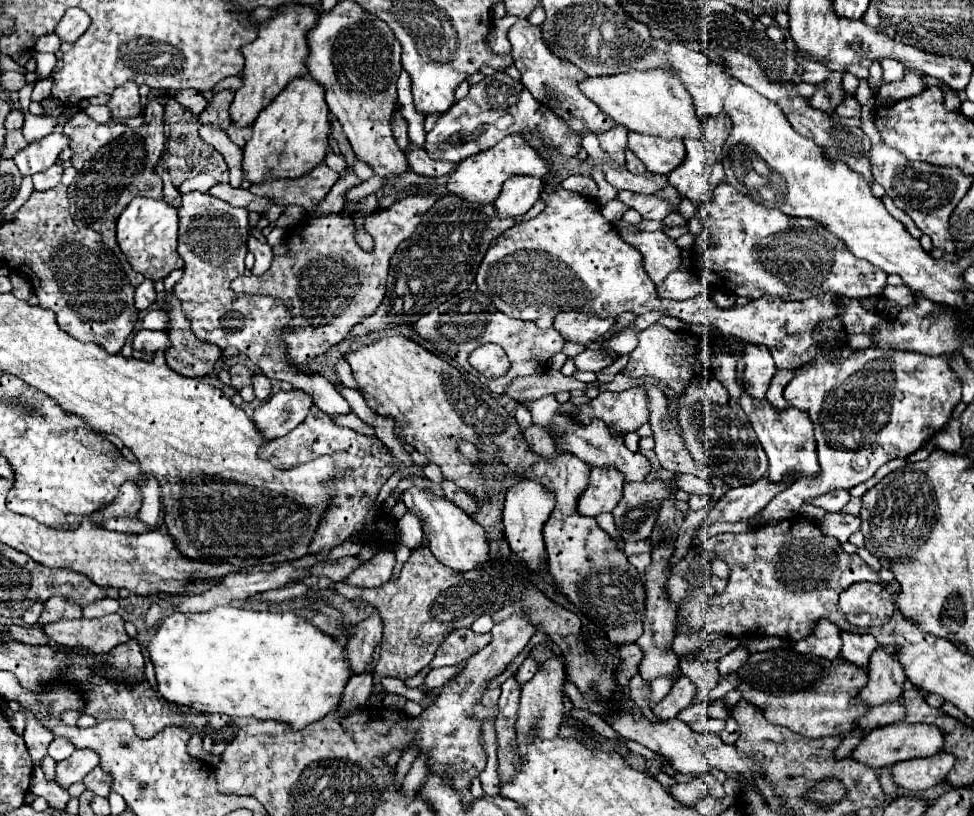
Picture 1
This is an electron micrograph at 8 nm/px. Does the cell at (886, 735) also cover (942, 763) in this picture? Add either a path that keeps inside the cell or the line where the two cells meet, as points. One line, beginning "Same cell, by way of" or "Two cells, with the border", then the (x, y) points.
Two cells, with the border (890, 767), (905, 760), (936, 756), (944, 751)

